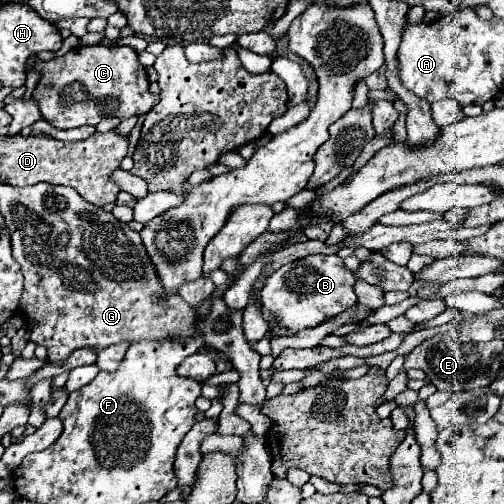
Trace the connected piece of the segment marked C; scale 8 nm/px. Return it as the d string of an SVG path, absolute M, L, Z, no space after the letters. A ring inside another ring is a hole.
M79 45L63 57L39 61L35 69L43 75L33 95L39 95L39 109L43 119L57 129L73 129L83 125L97 127L103 119L109 117L139 117L149 113L159 101L159 95L155 97L149 91L147 71L139 63L137 53L125 45Z

